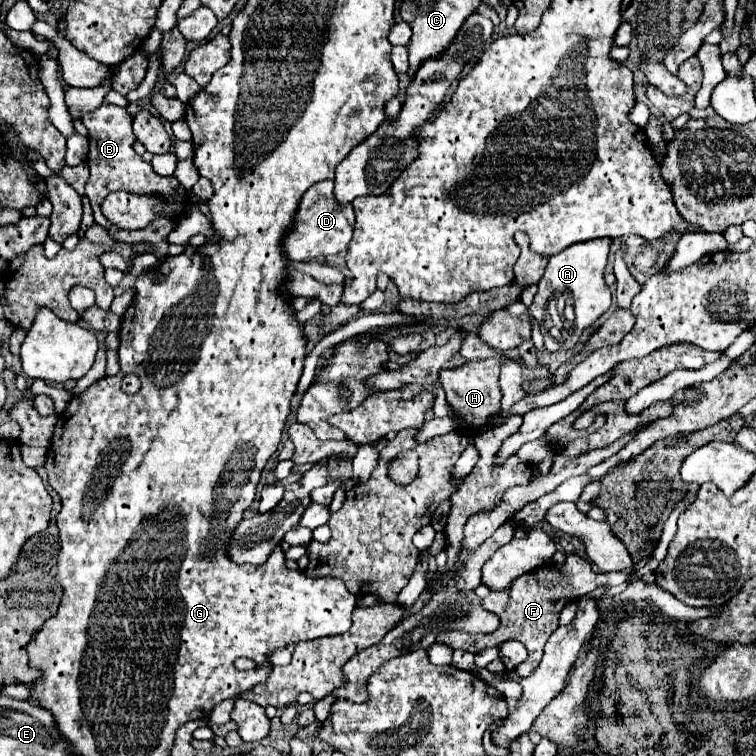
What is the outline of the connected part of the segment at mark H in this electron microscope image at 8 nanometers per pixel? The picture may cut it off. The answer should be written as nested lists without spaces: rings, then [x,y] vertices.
[[[485,359],[485,361],[467,361],[459,367],[441,369],[439,373],[441,385],[447,393],[447,403],[455,415],[457,431],[463,435],[475,437],[501,413],[501,391],[499,391],[499,361]]]

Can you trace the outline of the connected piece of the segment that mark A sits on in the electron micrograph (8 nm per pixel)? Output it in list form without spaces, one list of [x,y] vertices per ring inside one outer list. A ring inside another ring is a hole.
[[[607,237],[585,241],[585,243],[575,243],[567,249],[563,249],[561,253],[549,257],[549,263],[547,263],[547,269],[539,281],[539,291],[535,295],[533,305],[527,309],[527,307],[517,307],[517,303],[511,303],[505,309],[511,315],[523,315],[529,311],[539,321],[547,351],[555,353],[559,349],[571,349],[579,341],[583,329],[589,327],[611,305],[611,291],[603,281],[609,251],[611,251],[611,239],[607,239]],[[561,295],[565,295],[565,297],[571,295],[571,299],[573,299],[573,313],[575,313],[573,323],[561,321],[563,317],[559,317],[559,313],[563,309],[559,305]]]

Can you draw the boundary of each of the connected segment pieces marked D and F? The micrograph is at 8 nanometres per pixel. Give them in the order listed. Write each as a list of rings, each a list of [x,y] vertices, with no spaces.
[[[319,181],[307,193],[303,195],[293,229],[285,237],[285,255],[291,261],[307,261],[307,259],[317,259],[317,257],[329,257],[341,253],[353,233],[353,223],[355,223],[355,213],[351,204],[341,205],[335,195],[333,195],[333,181]]]
[[[571,553],[567,555],[563,565],[545,565],[545,567],[537,567],[531,573],[525,573],[521,577],[517,577],[517,581],[511,583],[509,591],[491,591],[485,599],[483,599],[483,607],[497,613],[501,619],[501,625],[497,631],[489,633],[489,635],[465,635],[459,631],[445,631],[441,635],[437,635],[437,643],[445,643],[451,649],[463,649],[463,651],[483,651],[487,647],[497,647],[503,641],[509,639],[519,639],[521,643],[525,643],[528,652],[527,665],[529,671],[533,671],[533,667],[537,667],[537,663],[543,657],[543,647],[551,635],[551,631],[557,629],[557,619],[559,619],[559,611],[569,603],[575,601],[587,593],[591,593],[595,587],[607,583],[607,585],[621,585],[627,581],[627,575],[621,573],[595,573],[589,565],[589,561],[585,561],[583,557]]]

